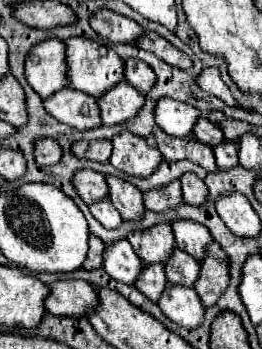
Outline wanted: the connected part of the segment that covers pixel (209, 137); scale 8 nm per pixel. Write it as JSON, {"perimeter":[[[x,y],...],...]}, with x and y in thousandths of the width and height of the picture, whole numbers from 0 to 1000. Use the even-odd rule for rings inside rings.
{"perimeter":[[[786,335],[756,341],[756,364],[748,364],[748,375],[740,375],[740,393],[748,393],[763,410],[802,415],[802,421],[824,421],[824,415],[840,415],[840,410],[855,404],[855,387],[847,387],[847,375],[832,370],[832,358],[802,352]]]}

